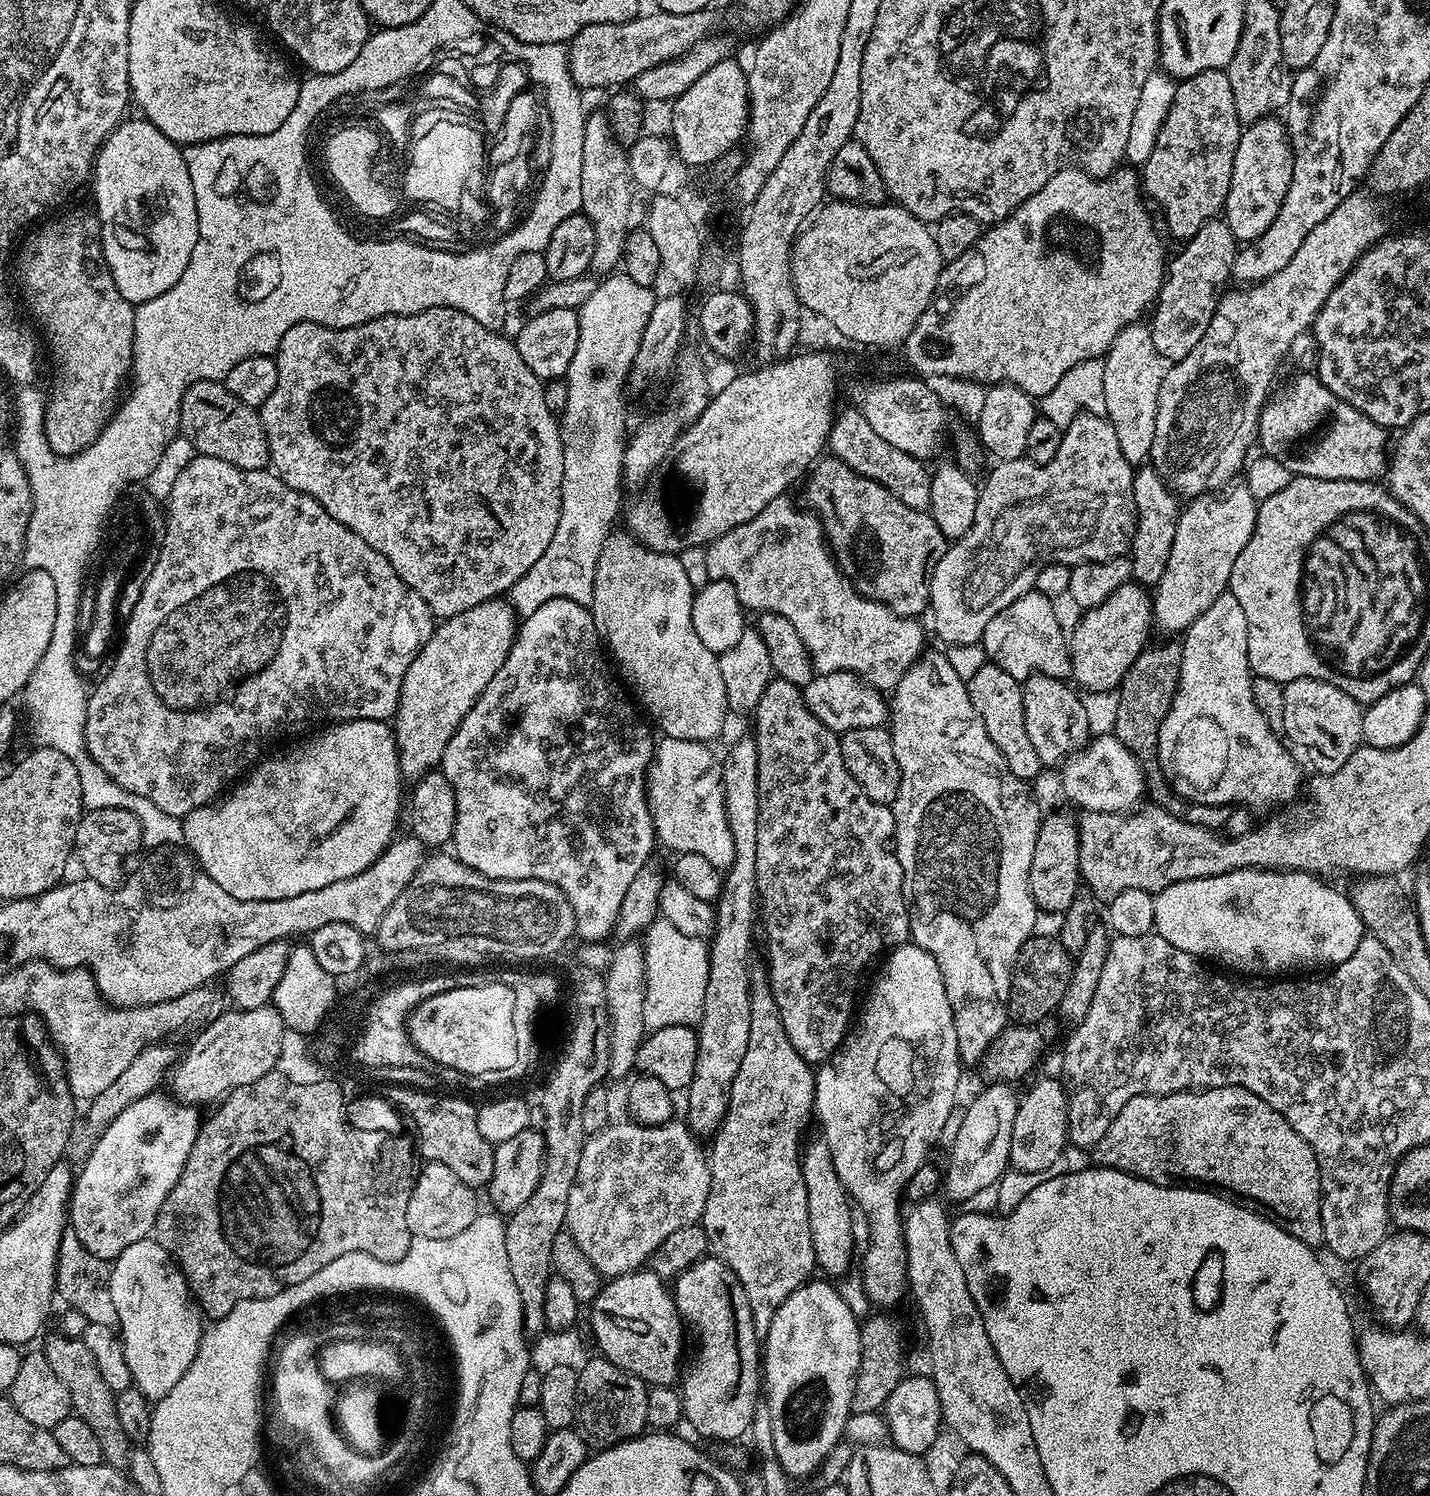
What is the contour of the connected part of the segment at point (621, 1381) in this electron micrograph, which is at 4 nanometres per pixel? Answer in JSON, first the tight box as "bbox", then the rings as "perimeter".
{"bbox":[575,1358,649,1449],"perimeter":[[[589,1358],[577,1374],[575,1423],[589,1449],[613,1448],[648,1428],[646,1398],[649,1385],[642,1378],[603,1358]]]}

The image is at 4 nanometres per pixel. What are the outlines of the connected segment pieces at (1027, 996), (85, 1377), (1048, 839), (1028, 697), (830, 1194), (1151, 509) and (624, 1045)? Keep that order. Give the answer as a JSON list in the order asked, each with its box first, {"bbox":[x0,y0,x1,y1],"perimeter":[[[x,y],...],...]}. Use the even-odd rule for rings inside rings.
[{"bbox":[1008,935,1073,1024],"perimeter":[[[1032,935],[1020,947],[1019,954],[1016,955],[1015,965],[1012,968],[1010,994],[1008,995],[1008,1015],[1019,1024],[1035,1024],[1041,1023],[1048,1018],[1048,1014],[1052,1014],[1068,988],[1073,968],[1073,959],[1061,942],[1057,938],[1046,938]]]},{"bbox":[42,1334,134,1469],"perimeter":[[[63,1334],[55,1335],[42,1345],[42,1351],[46,1362],[50,1362],[54,1374],[58,1374],[58,1378],[62,1378],[63,1384],[66,1385],[66,1390],[70,1390],[70,1402],[74,1415],[82,1418],[82,1422],[87,1422],[98,1437],[98,1442],[102,1442],[104,1463],[112,1465],[113,1468],[127,1469],[128,1453],[132,1451],[134,1444],[128,1439],[126,1431],[122,1430],[118,1420],[115,1406],[117,1393],[112,1392],[110,1386],[106,1386],[106,1381],[98,1370],[98,1362],[94,1362],[94,1354],[90,1354],[83,1339]]]},{"bbox":[1030,812,1080,912],"perimeter":[[[1068,812],[1048,813],[1041,819],[1030,878],[1032,897],[1037,909],[1064,912],[1080,887],[1080,831],[1077,817]]]},{"bbox":[1023,673,1090,767],"perimeter":[[[1035,673],[1023,681],[1023,717],[1026,734],[1038,753],[1041,765],[1045,767],[1063,763],[1069,756],[1079,752],[1088,743],[1090,716],[1085,704],[1063,679],[1058,680]]]},{"bbox":[800,1138,856,1277],"perimeter":[[[816,1138],[803,1145],[802,1155],[800,1157],[800,1173],[806,1182],[806,1206],[810,1214],[810,1238],[814,1242],[814,1254],[816,1255],[816,1268],[819,1269],[825,1277],[832,1276],[843,1277],[848,1267],[852,1264],[852,1251],[856,1248],[856,1240],[852,1237],[852,1212],[854,1216],[854,1208],[850,1203],[850,1197],[844,1191],[842,1182],[838,1178],[838,1174],[834,1170],[834,1162],[832,1155],[828,1149],[828,1143],[823,1138]]]},{"bbox":[1130,465,1181,586],"perimeter":[[[1141,465],[1134,473],[1134,506],[1136,507],[1136,529],[1132,535],[1130,559],[1131,579],[1137,584],[1155,586],[1166,574],[1166,562],[1170,562],[1170,546],[1174,546],[1174,530],[1180,521],[1181,501],[1168,488],[1163,478],[1151,465]]]},{"bbox":[604,942,644,1081],"perimeter":[[[624,942],[612,954],[606,969],[604,985],[608,999],[608,1033],[610,1054],[608,1055],[608,1076],[623,1081],[633,1075],[636,1066],[638,1046],[644,1041],[644,949],[639,943]]]}]

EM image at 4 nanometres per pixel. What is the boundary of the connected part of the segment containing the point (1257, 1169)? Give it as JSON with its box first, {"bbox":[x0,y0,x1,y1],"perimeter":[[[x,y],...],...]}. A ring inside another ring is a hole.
{"bbox":[1090,1086,1324,1250],"perimeter":[[[1222,1086],[1221,1088],[1201,1088],[1191,1092],[1175,1092],[1165,1096],[1142,1095],[1130,1098],[1130,1102],[1126,1102],[1126,1106],[1122,1106],[1122,1110],[1118,1110],[1118,1118],[1114,1118],[1114,1122],[1110,1122],[1110,1130],[1106,1130],[1106,1134],[1102,1134],[1102,1138],[1098,1141],[1096,1147],[1091,1149],[1090,1156],[1092,1156],[1091,1163],[1093,1165],[1101,1168],[1113,1168],[1119,1172],[1136,1176],[1139,1180],[1149,1180],[1152,1184],[1203,1186],[1208,1190],[1219,1190],[1229,1200],[1236,1201],[1246,1210],[1257,1212],[1259,1216],[1273,1220],[1275,1224],[1282,1226],[1282,1230],[1286,1230],[1286,1234],[1294,1234],[1294,1238],[1298,1238],[1298,1242],[1306,1242],[1306,1246],[1317,1250],[1324,1248],[1324,1227],[1322,1226],[1322,1210],[1320,1209],[1322,1193],[1318,1158],[1312,1147],[1306,1142],[1306,1138],[1302,1138],[1302,1134],[1298,1134],[1298,1130],[1294,1130],[1294,1126],[1290,1126],[1290,1122],[1286,1122],[1286,1118],[1274,1110],[1274,1106],[1270,1106],[1265,1100],[1258,1098],[1258,1094],[1254,1094],[1245,1088]]]}

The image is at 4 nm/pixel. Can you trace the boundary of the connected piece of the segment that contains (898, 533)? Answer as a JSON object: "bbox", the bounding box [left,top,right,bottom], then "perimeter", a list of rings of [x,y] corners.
{"bbox":[803,459,950,617],"perimeter":[[[821,459],[803,481],[805,500],[803,503],[819,516],[832,557],[857,592],[874,602],[885,604],[887,608],[894,610],[894,614],[919,617],[921,615],[919,612],[929,607],[928,595],[932,581],[932,567],[942,559],[945,550],[950,547],[950,541],[942,534],[942,530],[938,530],[931,514],[927,511],[911,509],[910,506],[899,501],[890,506],[892,514],[886,516],[882,524],[882,538],[880,538],[882,566],[874,566],[872,570],[868,570],[866,566],[862,568],[862,562],[858,558],[852,558],[852,554],[844,552],[844,546],[840,542],[840,532],[838,532],[838,508],[844,504],[844,480],[861,480],[861,478],[863,478],[862,474],[856,473],[842,460]]]}

